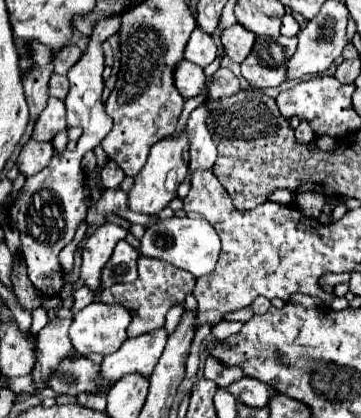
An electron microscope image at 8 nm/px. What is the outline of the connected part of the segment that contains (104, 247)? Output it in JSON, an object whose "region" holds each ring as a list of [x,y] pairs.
{"region":[[[105,222],[101,224],[87,240],[83,250],[83,266],[81,266],[81,278],[85,280],[85,286],[89,286],[93,292],[99,292],[97,288],[97,276],[101,274],[103,264],[109,260],[115,244],[119,240],[125,240],[127,228],[119,224]]]}

